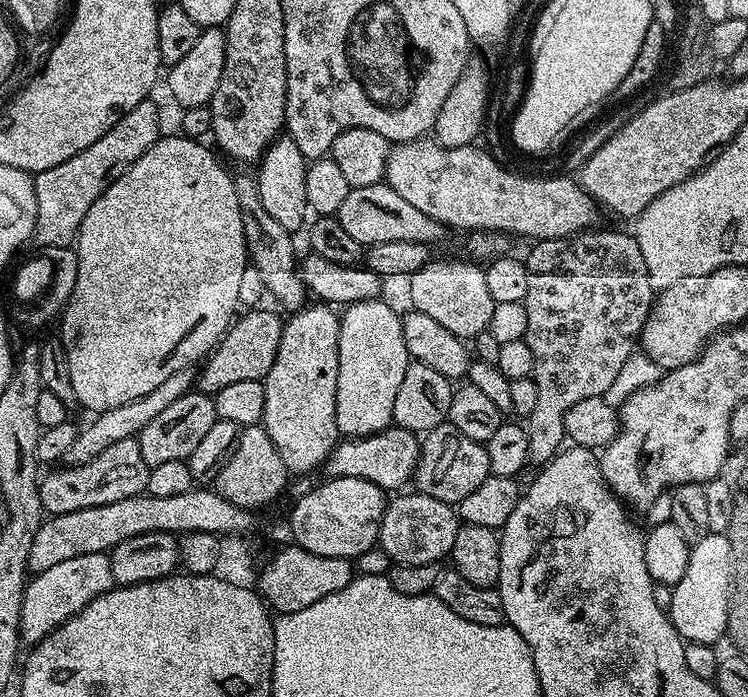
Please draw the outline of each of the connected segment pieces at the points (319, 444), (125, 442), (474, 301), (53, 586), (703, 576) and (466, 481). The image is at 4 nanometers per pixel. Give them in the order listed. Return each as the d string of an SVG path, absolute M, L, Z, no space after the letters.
M311 304L287 317L274 365L262 382L265 395L263 428L289 473L298 476L319 469L340 438L336 404L340 316L331 305Z
M134 436L114 442L114 446L102 450L98 458L90 458L90 462L68 466L63 470L65 472L52 472L40 480L40 501L48 516L70 514L74 510L86 510L118 502L122 498L139 496L148 486L149 466L146 458L142 458L140 441Z
M429 259L413 276L407 277L408 300L415 311L426 318L435 318L450 334L468 342L490 326L490 314L494 314L494 298L486 286L486 274L479 263L471 259Z
M103 553L100 560L104 560L104 564L96 564L96 554L70 558L69 561L58 562L48 571L37 573L27 581L21 608L21 641L25 645L39 644L57 626L64 624L94 598L114 586L111 557Z
M709 534L691 545L686 574L682 574L682 582L672 588L672 601L666 609L678 634L687 643L715 645L716 640L725 639L732 562L732 547L724 534Z
M450 422L423 433L414 477L415 491L430 498L438 498L438 502L459 506L466 494L482 486L482 482L486 482L486 478L491 475L488 449L481 441L466 438L466 434L462 434L462 430Z

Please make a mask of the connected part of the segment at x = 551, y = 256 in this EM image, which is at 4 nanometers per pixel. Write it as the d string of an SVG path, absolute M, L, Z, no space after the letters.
M585 230L557 240L537 240L526 255L530 287L523 302L526 306L523 340L534 354L531 377L538 386L534 414L526 417L526 431L532 442L539 436L549 436L556 444L565 443L564 419L570 406L578 406L586 398L604 397L612 389L626 358L637 351L640 331L652 309L654 289L635 235L596 231Z

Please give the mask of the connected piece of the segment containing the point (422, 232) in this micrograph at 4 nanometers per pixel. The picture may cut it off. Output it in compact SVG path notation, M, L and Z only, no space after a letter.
M386 182L349 188L338 218L342 227L350 233L350 238L354 238L354 242L362 246L371 246L378 242L418 242L432 246L446 232L443 224L430 218L430 214L422 214L422 210L410 206L410 202L406 202L406 198L402 198L402 194L398 194L398 190L394 190Z

